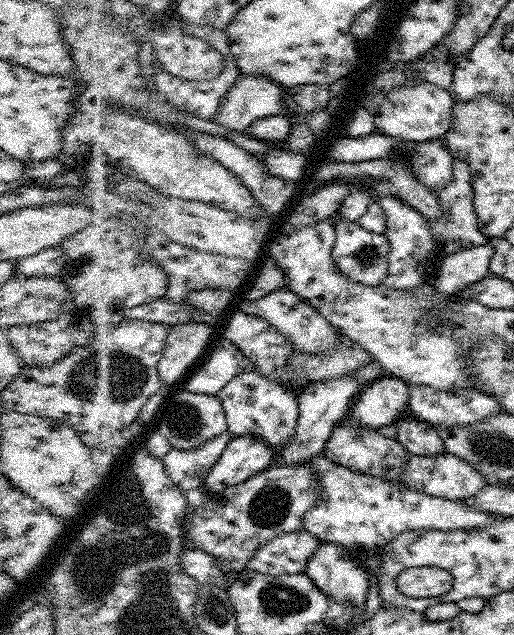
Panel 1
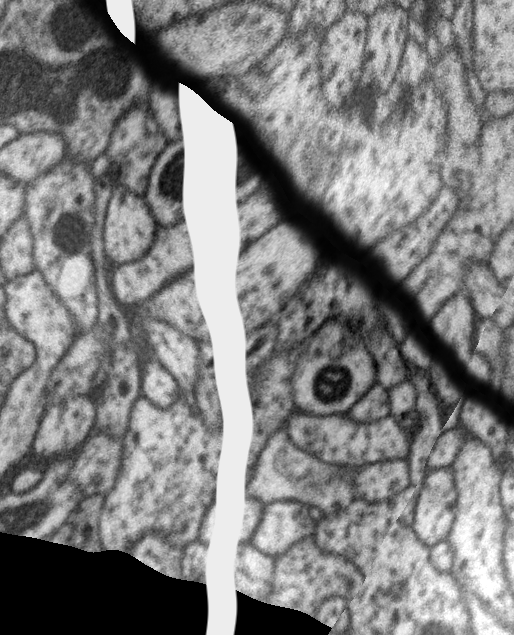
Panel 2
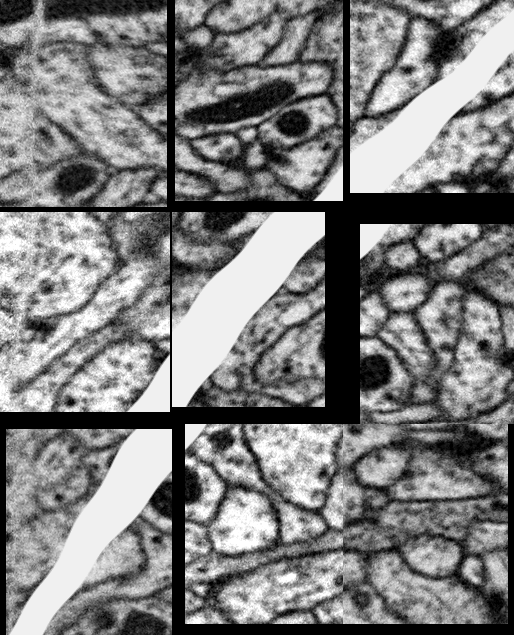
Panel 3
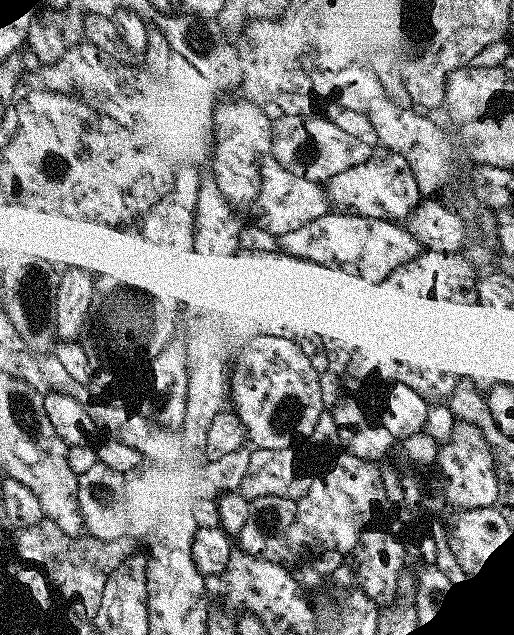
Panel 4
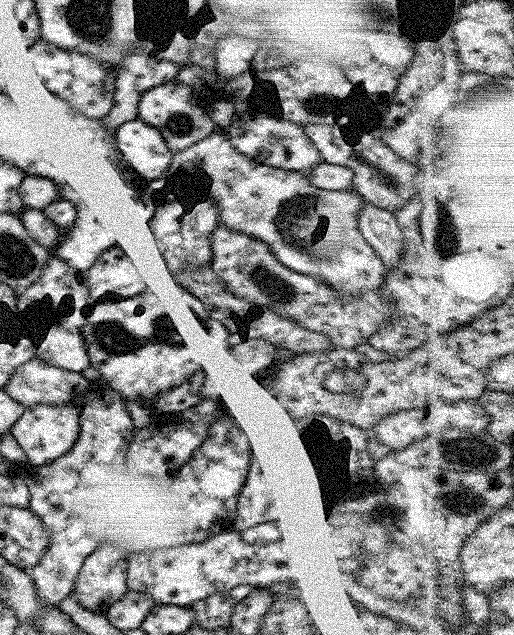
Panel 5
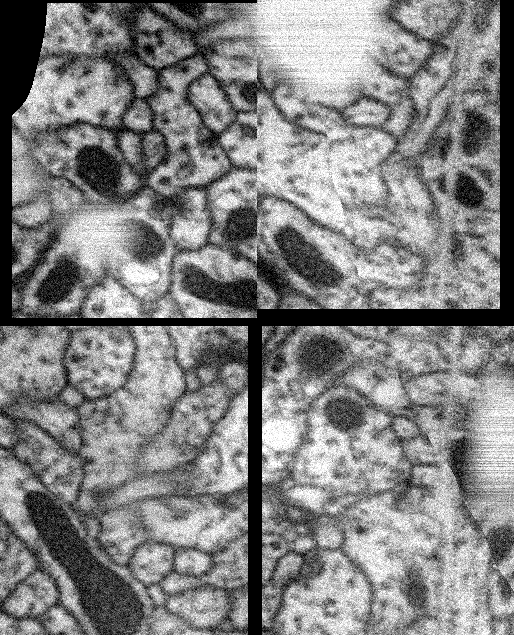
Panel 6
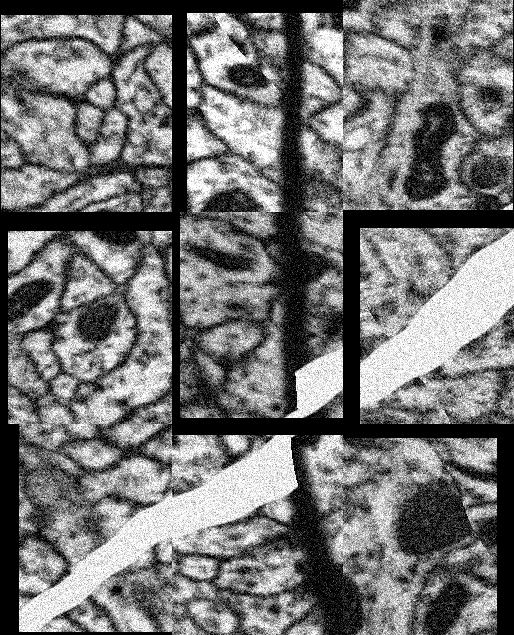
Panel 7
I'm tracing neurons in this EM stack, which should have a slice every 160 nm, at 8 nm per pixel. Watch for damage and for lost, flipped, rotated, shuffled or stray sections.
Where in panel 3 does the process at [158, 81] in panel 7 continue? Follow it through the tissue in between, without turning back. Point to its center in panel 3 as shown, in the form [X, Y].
[300, 167]

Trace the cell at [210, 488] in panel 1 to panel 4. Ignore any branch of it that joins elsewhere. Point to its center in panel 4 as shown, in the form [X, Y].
[384, 187]

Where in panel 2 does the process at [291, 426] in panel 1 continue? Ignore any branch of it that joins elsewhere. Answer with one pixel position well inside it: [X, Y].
[175, 250]

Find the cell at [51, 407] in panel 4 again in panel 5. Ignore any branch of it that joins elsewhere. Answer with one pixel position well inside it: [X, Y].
[280, 143]

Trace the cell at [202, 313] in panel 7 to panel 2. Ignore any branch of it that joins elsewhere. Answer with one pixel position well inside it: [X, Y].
[334, 372]

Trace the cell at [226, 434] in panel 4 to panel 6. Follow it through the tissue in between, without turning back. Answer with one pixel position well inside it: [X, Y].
[191, 224]

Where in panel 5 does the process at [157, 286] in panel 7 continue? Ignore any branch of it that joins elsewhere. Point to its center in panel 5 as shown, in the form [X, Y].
[74, 495]

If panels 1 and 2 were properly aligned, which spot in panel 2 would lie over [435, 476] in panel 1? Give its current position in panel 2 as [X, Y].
[72, 392]

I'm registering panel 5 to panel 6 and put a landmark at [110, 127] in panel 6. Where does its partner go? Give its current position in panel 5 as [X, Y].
[5, 202]

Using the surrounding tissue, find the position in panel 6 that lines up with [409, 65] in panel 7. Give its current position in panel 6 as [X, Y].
[453, 62]

